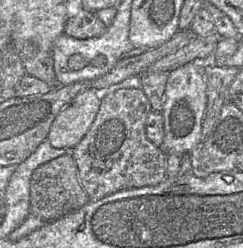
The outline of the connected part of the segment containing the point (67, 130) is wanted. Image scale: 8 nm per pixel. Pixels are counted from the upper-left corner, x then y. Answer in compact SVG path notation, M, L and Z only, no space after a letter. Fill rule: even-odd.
M94 89L76 95L54 119L47 140L54 148L74 149L90 129L100 104L101 93Z

